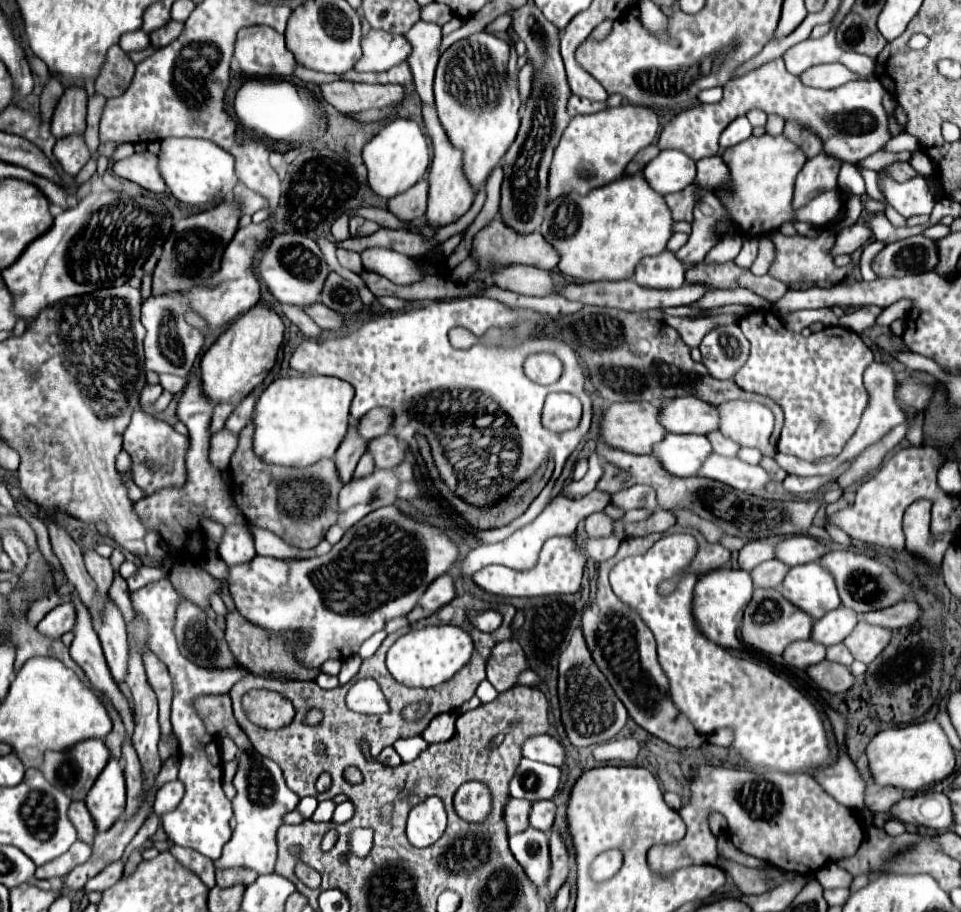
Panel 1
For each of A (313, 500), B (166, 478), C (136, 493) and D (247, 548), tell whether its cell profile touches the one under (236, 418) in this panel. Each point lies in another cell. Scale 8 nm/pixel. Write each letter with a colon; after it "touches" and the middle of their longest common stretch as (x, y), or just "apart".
A: touches (244, 426)
B: apart
C: apart
D: apart

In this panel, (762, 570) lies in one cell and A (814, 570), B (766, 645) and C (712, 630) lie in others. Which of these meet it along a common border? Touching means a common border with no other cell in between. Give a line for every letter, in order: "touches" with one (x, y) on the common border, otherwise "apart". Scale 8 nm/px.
A: touches (784, 578)
B: touches (766, 588)
C: touches (751, 580)

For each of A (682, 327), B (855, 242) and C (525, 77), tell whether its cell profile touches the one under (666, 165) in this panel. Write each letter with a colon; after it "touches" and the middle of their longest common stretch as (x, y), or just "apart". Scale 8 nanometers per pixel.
A: apart
B: apart
C: apart

